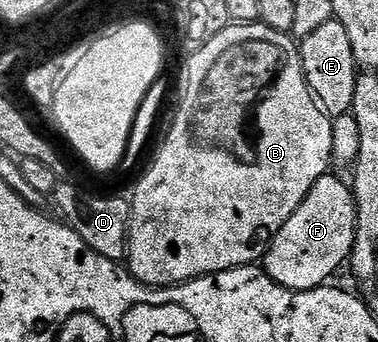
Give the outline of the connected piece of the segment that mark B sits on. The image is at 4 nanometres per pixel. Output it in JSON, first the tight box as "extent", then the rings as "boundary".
{"extent":[126,24,332,286],"boundary":[[[230,24],[222,32],[218,32],[218,36],[214,36],[214,40],[210,40],[204,46],[195,47],[191,51],[192,55],[188,58],[188,71],[184,74],[184,91],[180,94],[180,110],[184,113],[184,118],[180,118],[168,130],[168,135],[162,138],[159,143],[156,156],[152,159],[150,165],[139,175],[140,183],[136,186],[136,191],[130,194],[130,205],[132,207],[132,217],[128,220],[128,257],[126,259],[126,269],[133,278],[137,278],[142,284],[147,286],[180,286],[183,282],[192,282],[195,278],[201,278],[207,274],[217,274],[218,272],[226,272],[233,270],[239,266],[250,266],[259,263],[263,259],[264,253],[268,250],[268,244],[272,241],[273,236],[280,231],[282,224],[286,224],[286,220],[290,220],[290,216],[298,208],[298,204],[302,204],[302,200],[306,200],[306,192],[310,192],[310,188],[314,188],[314,184],[323,174],[329,173],[332,161],[332,119],[320,109],[316,103],[315,96],[310,92],[310,88],[304,79],[304,69],[302,68],[302,60],[300,59],[300,47],[289,35],[282,32],[274,32],[274,28],[266,28],[259,24]]]}

